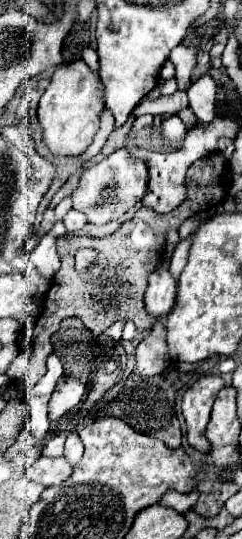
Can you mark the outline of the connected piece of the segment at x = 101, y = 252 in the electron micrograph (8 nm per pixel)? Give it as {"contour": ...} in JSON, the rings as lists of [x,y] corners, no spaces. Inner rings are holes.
{"contour":[[[212,183],[212,185],[204,185],[204,195],[188,195],[188,199],[180,207],[176,207],[174,211],[166,215],[154,213],[148,207],[138,209],[138,213],[110,237],[104,237],[104,239],[58,237],[58,255],[62,259],[62,269],[54,275],[54,283],[44,299],[44,309],[52,301],[54,301],[54,309],[42,311],[38,321],[32,327],[24,327],[20,345],[26,349],[40,347],[44,349],[44,353],[50,353],[52,335],[60,329],[60,323],[68,317],[78,317],[84,323],[84,327],[92,333],[94,339],[98,337],[98,333],[108,329],[114,321],[124,321],[124,323],[132,321],[138,333],[142,333],[144,329],[152,329],[158,317],[146,311],[144,291],[148,287],[148,275],[154,271],[154,267],[162,259],[168,229],[182,225],[172,221],[184,221],[198,211],[216,207],[222,199],[224,199],[224,185]],[[84,247],[94,249],[98,253],[98,265],[94,269],[88,269],[86,273],[78,273],[74,267],[74,255],[78,249],[84,249]]]}

